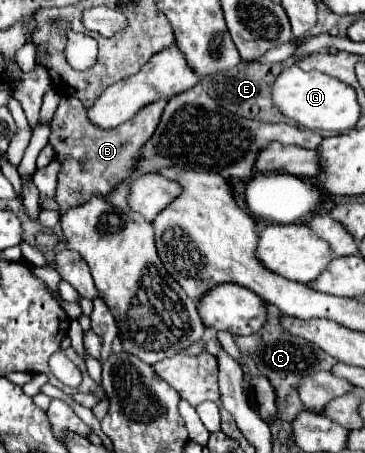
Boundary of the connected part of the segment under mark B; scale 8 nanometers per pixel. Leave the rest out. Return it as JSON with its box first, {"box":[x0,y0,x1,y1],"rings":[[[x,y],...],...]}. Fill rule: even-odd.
{"box":[50,98,166,212],"rings":[[[62,98],[54,118],[52,118],[52,136],[50,144],[54,146],[56,158],[62,160],[62,170],[58,174],[56,200],[60,212],[66,212],[72,206],[86,202],[92,194],[108,194],[118,182],[122,182],[134,168],[140,146],[154,134],[160,114],[166,106],[166,100],[158,100],[144,110],[140,110],[132,120],[112,128],[102,130],[94,128],[86,116],[86,108],[78,98]]]}

